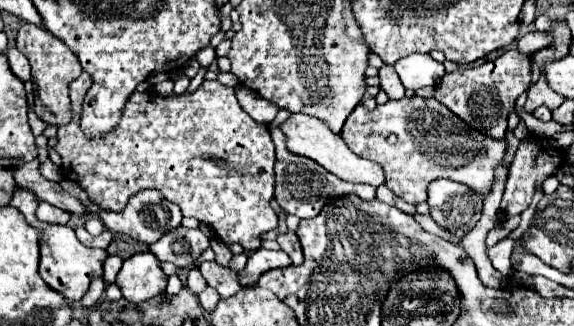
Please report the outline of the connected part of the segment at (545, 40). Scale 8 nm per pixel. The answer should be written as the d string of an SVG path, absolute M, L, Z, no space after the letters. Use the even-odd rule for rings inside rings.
M539 31L527 33L525 37L521 37L517 41L519 51L523 51L527 55L533 55L533 53L537 53L543 47L551 47L551 43L553 43L553 35L551 33L539 33Z

